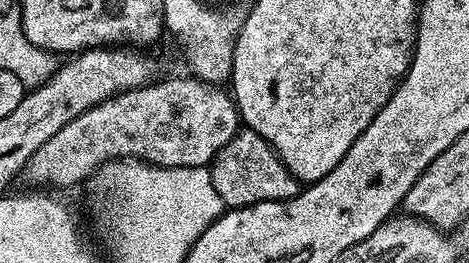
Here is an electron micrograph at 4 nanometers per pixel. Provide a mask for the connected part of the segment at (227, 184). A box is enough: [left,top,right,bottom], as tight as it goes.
[210,127,302,207]

